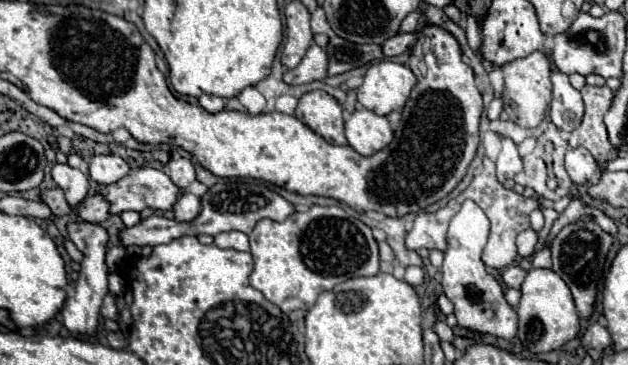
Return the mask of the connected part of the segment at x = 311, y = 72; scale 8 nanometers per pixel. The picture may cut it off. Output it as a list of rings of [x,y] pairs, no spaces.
[[[311,45],[303,61],[295,67],[289,69],[283,79],[291,85],[301,85],[301,83],[311,83],[317,79],[327,77],[327,53],[319,45]]]

